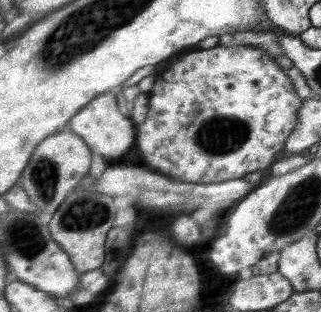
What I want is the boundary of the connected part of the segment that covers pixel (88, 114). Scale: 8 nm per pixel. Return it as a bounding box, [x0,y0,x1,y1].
[69,91,134,159]

